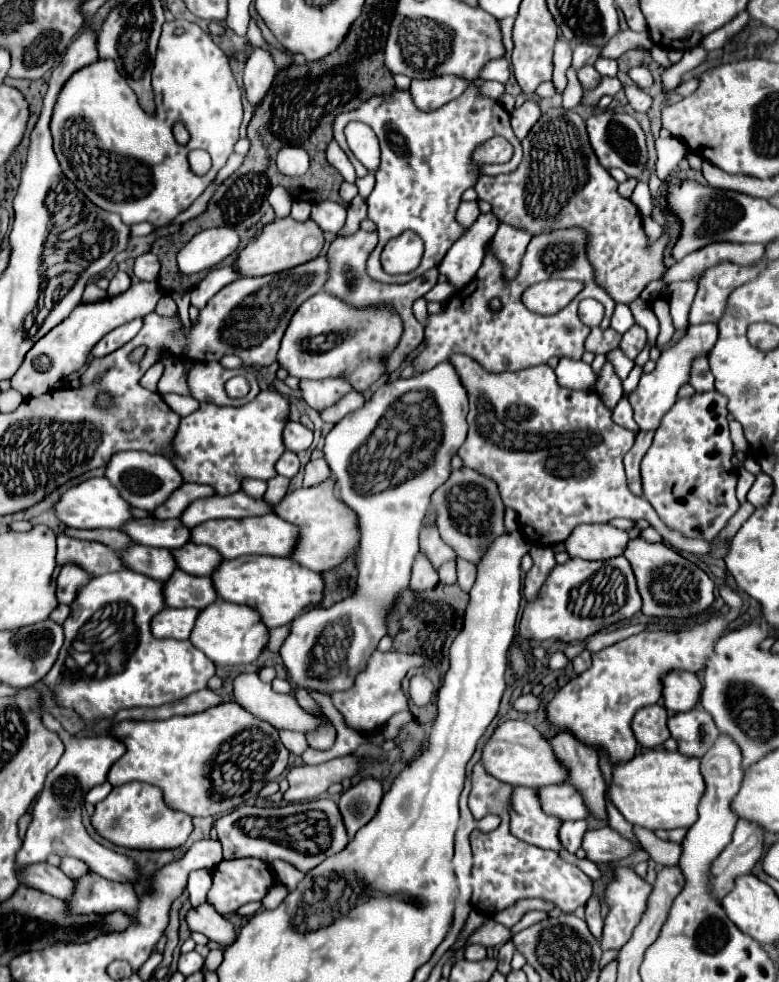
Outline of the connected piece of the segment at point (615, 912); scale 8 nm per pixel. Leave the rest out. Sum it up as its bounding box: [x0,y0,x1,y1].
[601,865,653,949]

